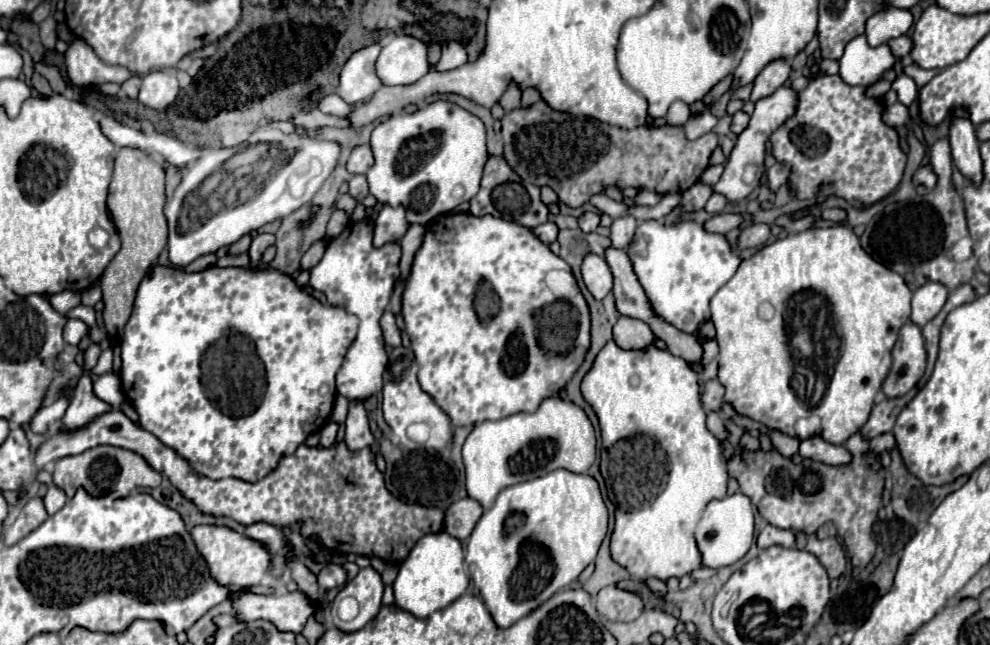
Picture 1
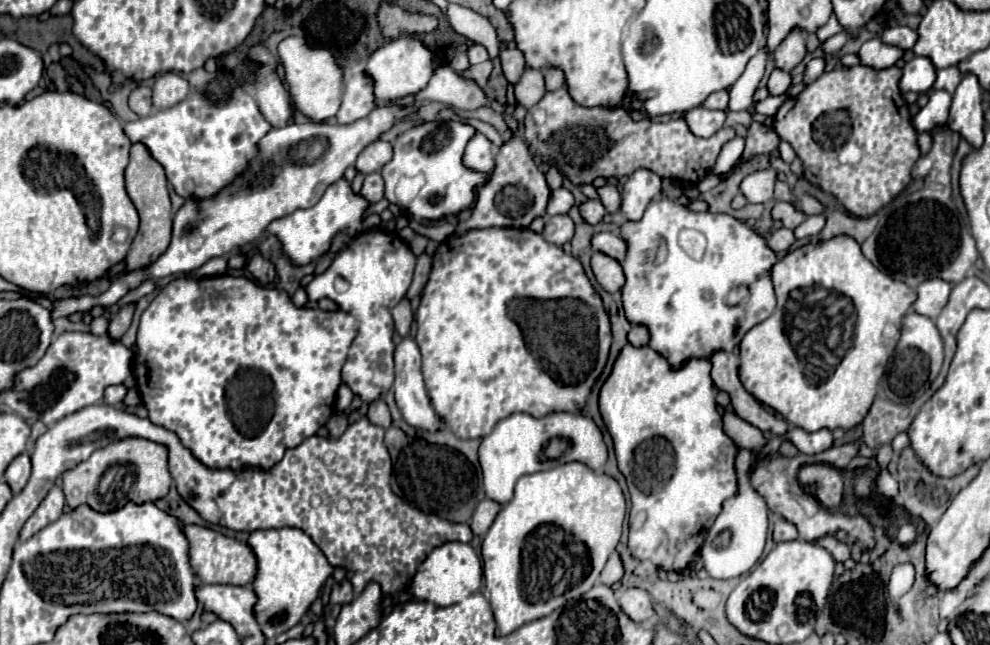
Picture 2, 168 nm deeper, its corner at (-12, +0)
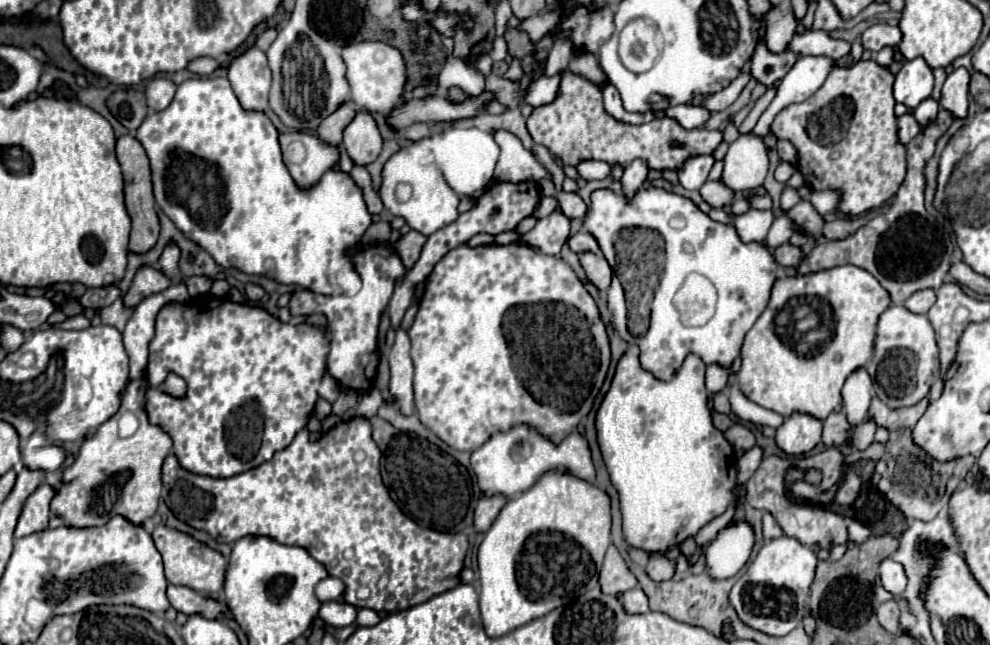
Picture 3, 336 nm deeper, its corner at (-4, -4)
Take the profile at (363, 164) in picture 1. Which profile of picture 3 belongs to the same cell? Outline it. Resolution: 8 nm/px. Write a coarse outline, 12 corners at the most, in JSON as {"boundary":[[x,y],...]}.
{"boundary":[[366,109],[344,129],[342,145],[356,165],[376,161],[382,135]]}

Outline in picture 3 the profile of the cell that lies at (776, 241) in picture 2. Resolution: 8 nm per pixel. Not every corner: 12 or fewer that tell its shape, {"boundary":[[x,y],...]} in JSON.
{"boundary":[[782,245],[774,257],[784,267],[798,267],[804,259],[800,247]]}

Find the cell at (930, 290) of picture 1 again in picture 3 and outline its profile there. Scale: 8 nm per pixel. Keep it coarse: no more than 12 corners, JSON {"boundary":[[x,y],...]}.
{"boundary":[[922,289],[908,297],[904,307],[912,313],[928,313],[936,293]]}

